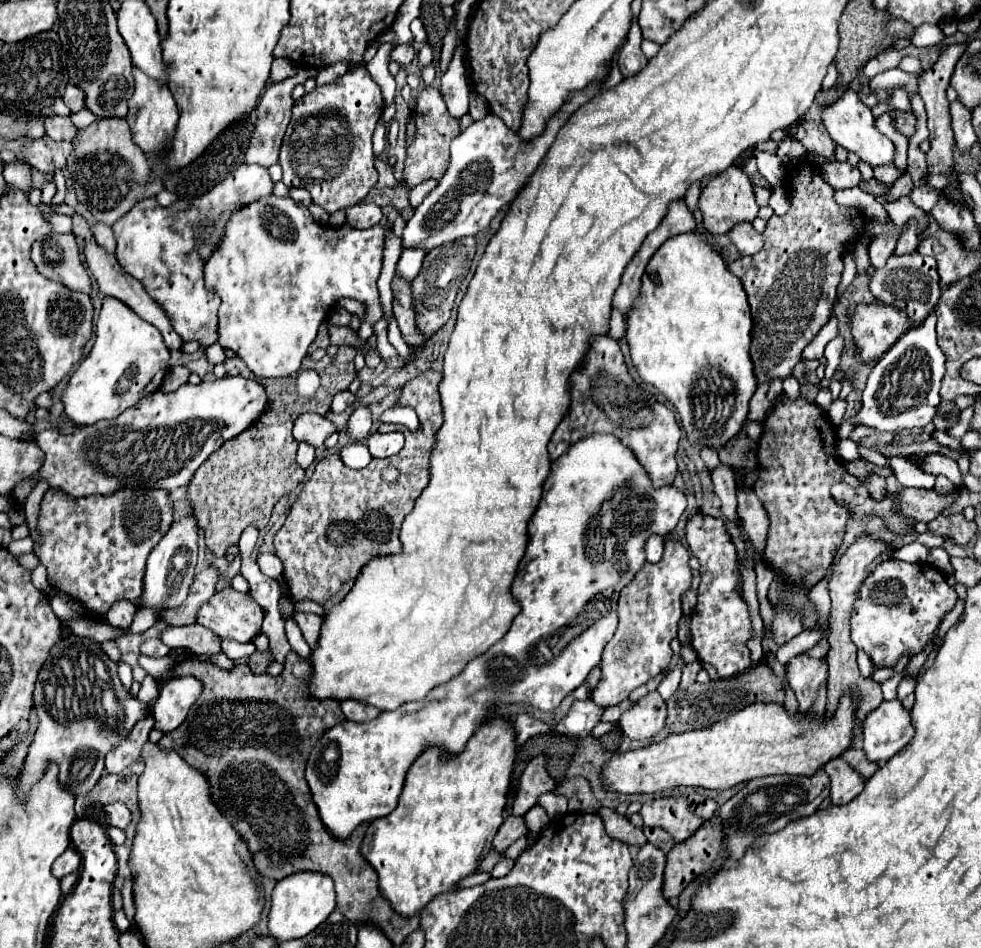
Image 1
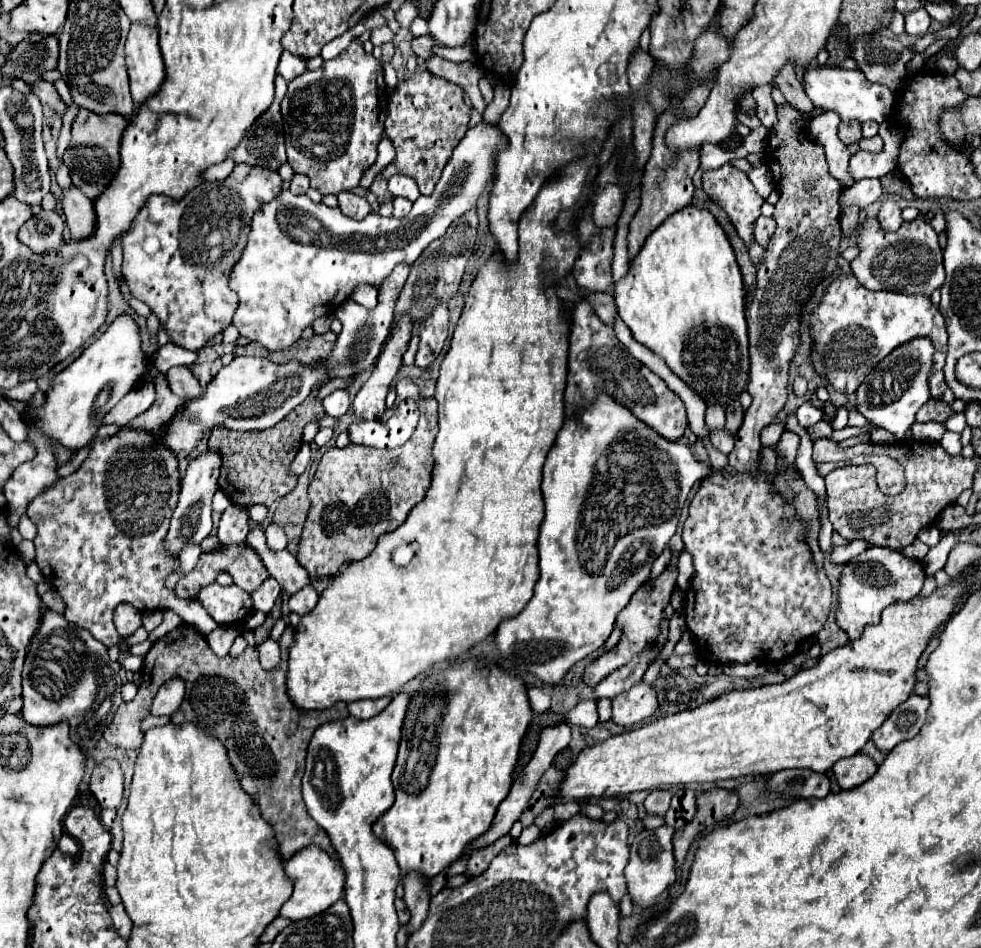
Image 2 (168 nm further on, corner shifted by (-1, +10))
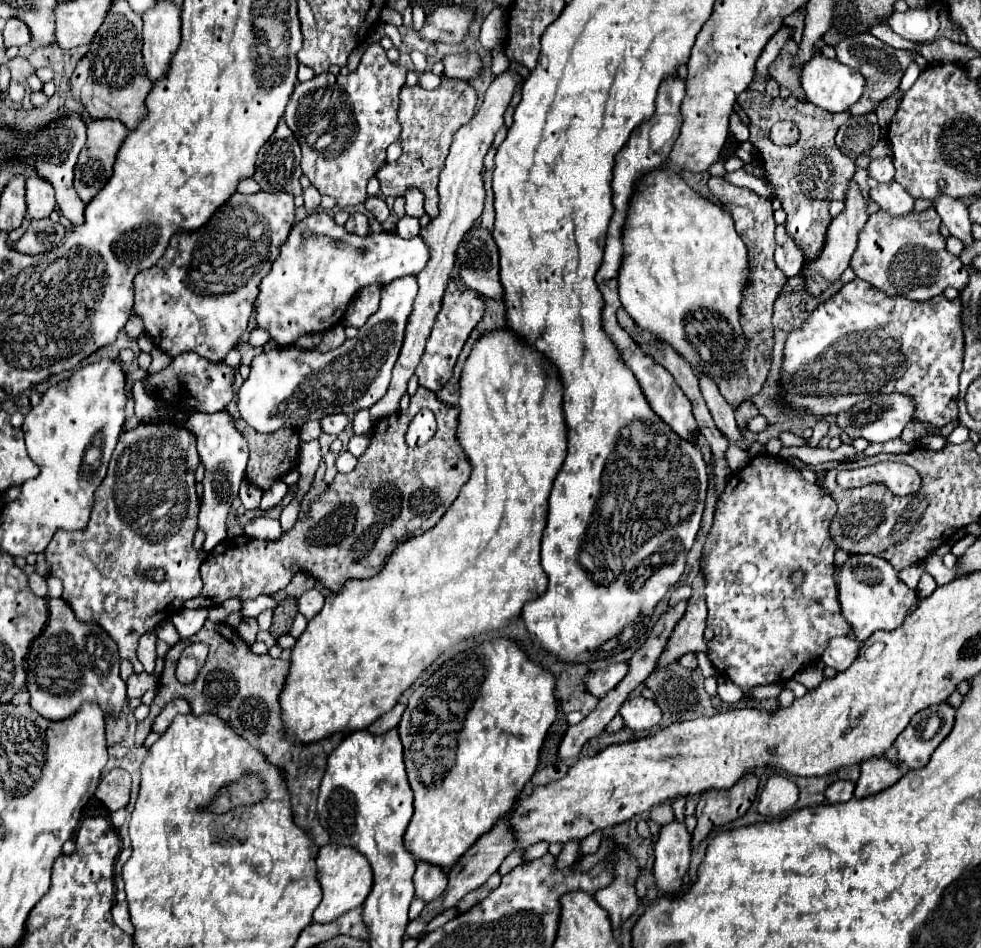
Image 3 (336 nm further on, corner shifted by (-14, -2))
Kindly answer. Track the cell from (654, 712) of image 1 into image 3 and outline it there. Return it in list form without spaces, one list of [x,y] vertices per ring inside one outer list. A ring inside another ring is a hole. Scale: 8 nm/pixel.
[[[643,696],[627,700],[619,714],[625,720],[625,726],[633,732],[643,732],[643,730],[653,730],[659,720],[661,720],[661,708],[653,700],[645,700]]]

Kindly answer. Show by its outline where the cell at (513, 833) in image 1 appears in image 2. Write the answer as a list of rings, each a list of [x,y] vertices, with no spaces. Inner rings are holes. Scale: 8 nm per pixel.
[[[510,834],[498,838],[498,840],[492,842],[490,846],[484,846],[484,848],[478,848],[478,850],[472,850],[470,860],[468,860],[466,874],[468,874],[468,876],[478,876],[478,874],[482,874],[482,872],[488,868],[488,864],[492,862],[492,858],[494,858],[500,850],[504,850],[508,844],[512,844]]]

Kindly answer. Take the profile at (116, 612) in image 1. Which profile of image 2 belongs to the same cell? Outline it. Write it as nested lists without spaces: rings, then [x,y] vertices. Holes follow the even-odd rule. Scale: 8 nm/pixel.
[[[122,604],[114,610],[114,624],[116,624],[118,634],[122,638],[126,638],[142,626],[142,614],[140,614],[140,610],[134,610],[134,606]]]

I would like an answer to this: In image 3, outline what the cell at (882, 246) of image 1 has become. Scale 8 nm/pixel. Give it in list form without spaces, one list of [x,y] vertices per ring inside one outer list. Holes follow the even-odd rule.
[[[897,182],[877,184],[869,190],[869,196],[879,204],[879,208],[887,210],[891,216],[903,216],[913,210],[913,198]]]

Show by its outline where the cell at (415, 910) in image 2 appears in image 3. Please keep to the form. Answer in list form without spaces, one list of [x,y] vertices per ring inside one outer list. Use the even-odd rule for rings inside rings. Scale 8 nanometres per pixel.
[[[417,862],[413,884],[415,894],[421,900],[431,902],[439,898],[439,894],[443,894],[443,890],[447,888],[447,870],[439,870],[439,866],[427,866],[427,862]]]

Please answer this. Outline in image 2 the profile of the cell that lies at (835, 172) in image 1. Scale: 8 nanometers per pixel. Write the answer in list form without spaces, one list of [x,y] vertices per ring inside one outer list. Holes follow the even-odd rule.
[[[886,121],[884,124],[880,124],[879,131],[882,132],[882,139],[885,139],[885,145],[880,154],[858,150],[856,154],[850,156],[848,172],[850,172],[850,176],[854,176],[854,180],[882,178],[896,166],[898,150],[902,144],[902,136],[900,136],[902,128],[898,130],[896,124]]]

